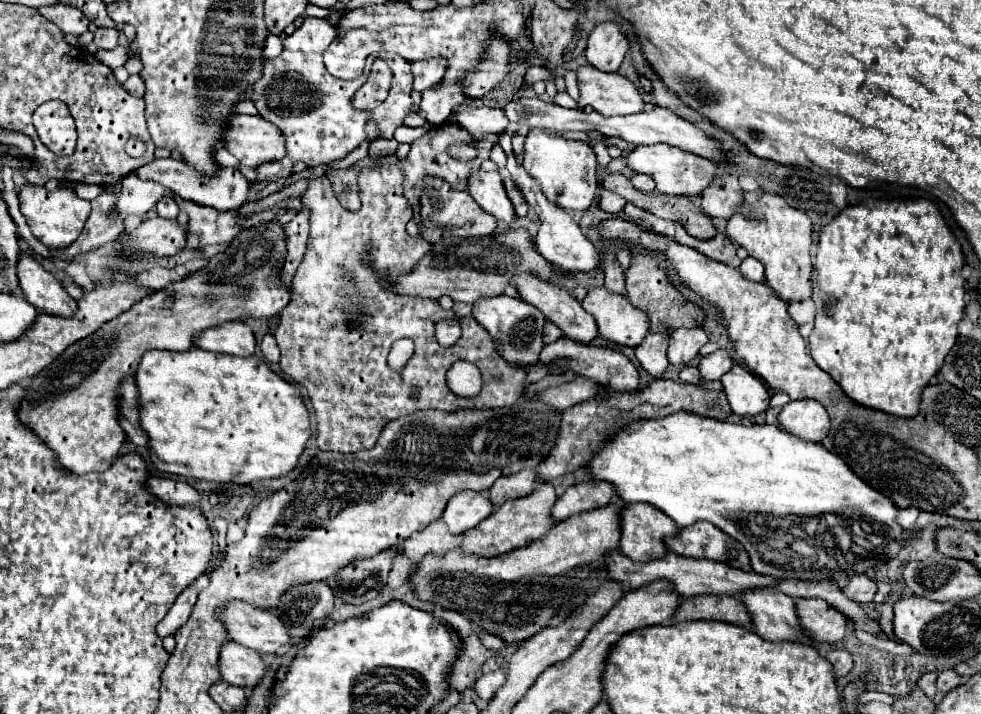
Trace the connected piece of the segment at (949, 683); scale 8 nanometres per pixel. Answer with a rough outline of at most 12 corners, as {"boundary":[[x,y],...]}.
{"boundary":[[953,670],[941,672],[935,686],[941,694],[957,688],[961,676]]}

